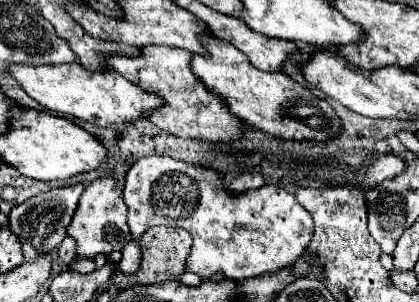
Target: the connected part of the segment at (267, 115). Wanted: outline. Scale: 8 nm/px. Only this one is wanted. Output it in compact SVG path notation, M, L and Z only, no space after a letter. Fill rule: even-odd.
M206 37L204 47L210 53L210 59L194 55L192 73L204 81L212 93L218 93L226 99L230 111L238 115L246 125L260 129L268 135L288 139L288 141L328 141L336 137L342 129L340 117L336 111L320 97L312 95L308 87L302 87L284 73L264 73L256 69L240 49L220 41L216 37Z

